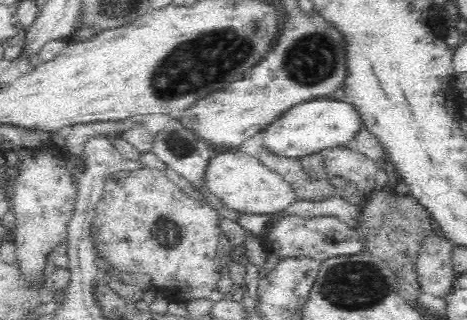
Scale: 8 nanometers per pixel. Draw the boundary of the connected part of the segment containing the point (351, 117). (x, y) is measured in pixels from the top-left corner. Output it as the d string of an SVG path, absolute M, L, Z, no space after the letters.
M335 98L309 99L286 108L278 117L267 123L259 134L262 149L277 157L296 158L312 152L321 152L327 147L350 145L353 135L360 129L362 122L355 107L346 100Z

